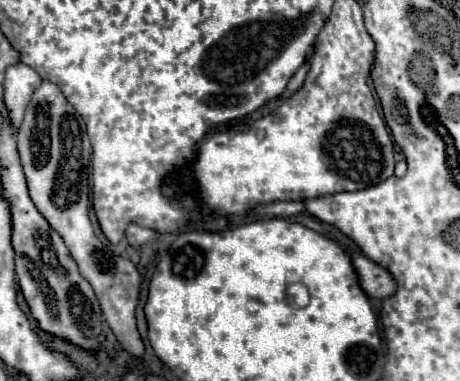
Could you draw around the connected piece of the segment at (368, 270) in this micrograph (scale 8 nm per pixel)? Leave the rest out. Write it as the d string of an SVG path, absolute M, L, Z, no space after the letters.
M348 250L350 258L352 258L352 266L358 274L358 280L360 280L360 286L362 290L366 292L368 298L386 298L390 294L394 294L396 290L396 284L394 284L394 278L378 264L374 264L372 260L368 260L366 256L358 254L358 252L352 252Z

